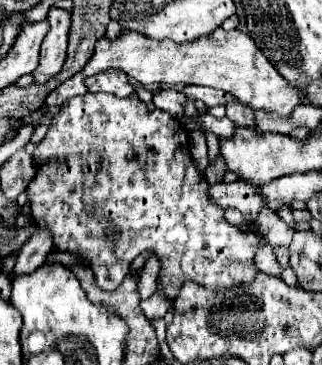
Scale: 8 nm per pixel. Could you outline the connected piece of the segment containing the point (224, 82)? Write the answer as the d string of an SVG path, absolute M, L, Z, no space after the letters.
M216 29L214 33L186 45L178 45L174 41L146 41L146 37L138 37L138 33L126 33L126 37L118 35L118 39L114 41L102 37L102 41L98 41L96 45L94 57L86 63L86 67L62 85L58 85L58 89L54 89L46 97L46 105L62 105L62 101L70 97L84 95L84 79L110 67L122 69L144 87L154 83L172 87L206 85L234 95L242 103L248 103L252 109L268 109L276 111L278 115L290 115L294 107L304 105L306 101L304 91L288 85L288 81L274 69L274 65L264 57L264 53L256 47L254 39L248 33L242 33L238 29Z

